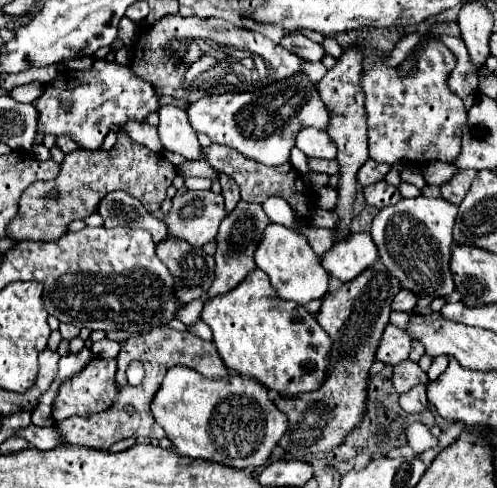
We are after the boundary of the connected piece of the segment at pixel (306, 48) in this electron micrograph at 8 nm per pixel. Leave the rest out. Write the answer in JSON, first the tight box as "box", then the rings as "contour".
{"box":[280,33,326,61],"contour":[[[290,33],[290,35],[286,35],[286,37],[280,41],[280,45],[282,45],[284,49],[292,51],[294,55],[298,55],[298,57],[304,59],[304,61],[320,61],[320,59],[326,55],[324,49],[322,49],[322,45],[314,43],[312,39],[304,37],[302,33]]]}

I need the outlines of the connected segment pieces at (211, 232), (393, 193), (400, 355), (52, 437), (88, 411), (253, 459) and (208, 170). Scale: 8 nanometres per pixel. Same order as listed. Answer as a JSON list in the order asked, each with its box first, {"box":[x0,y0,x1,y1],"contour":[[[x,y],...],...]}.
[{"box":[164,189,228,247],"contour":[[[180,189],[172,199],[172,211],[164,217],[168,233],[186,239],[194,247],[202,247],[218,233],[220,221],[228,215],[222,193]]]},{"box":[364,181,402,209],"contour":[[[378,181],[378,183],[374,183],[374,185],[368,185],[368,187],[364,189],[364,197],[366,197],[366,203],[368,203],[368,205],[378,207],[378,209],[388,207],[388,205],[394,205],[394,203],[398,203],[398,201],[402,199],[398,187],[390,185],[390,183],[386,183],[386,181]]]},{"box":[376,325,412,367],"contour":[[[388,325],[382,335],[380,347],[376,351],[376,359],[386,365],[392,365],[392,367],[406,361],[408,353],[410,353],[410,341],[412,339],[408,337],[406,331],[402,331],[400,327]]]},{"box":[14,425,62,451],"contour":[[[28,425],[24,429],[18,429],[14,435],[26,439],[30,443],[30,447],[40,449],[40,451],[48,451],[48,449],[54,449],[54,447],[62,445],[62,439],[60,439],[60,433],[58,433],[56,427]]]},{"box":[52,357,118,421],"contour":[[[94,357],[80,373],[66,379],[58,387],[58,393],[56,393],[56,399],[54,399],[54,405],[52,405],[54,421],[64,421],[72,415],[86,417],[86,415],[94,415],[94,413],[110,409],[116,395],[118,395],[118,385],[114,381],[114,373],[116,373],[116,359]]]},{"box":[150,365,288,469],"contour":[[[176,365],[174,369],[168,369],[150,407],[156,423],[162,425],[162,429],[166,431],[166,437],[172,441],[174,449],[180,455],[190,459],[216,461],[220,465],[234,467],[234,469],[256,469],[264,465],[288,427],[286,415],[282,415],[282,411],[278,411],[278,407],[268,399],[268,391],[258,381],[250,377],[240,377],[240,375],[208,379],[184,365]]]},{"box":[178,161,216,179],"contour":[[[184,161],[178,167],[178,171],[184,177],[208,177],[208,179],[214,179],[216,177],[216,171],[206,161]]]}]

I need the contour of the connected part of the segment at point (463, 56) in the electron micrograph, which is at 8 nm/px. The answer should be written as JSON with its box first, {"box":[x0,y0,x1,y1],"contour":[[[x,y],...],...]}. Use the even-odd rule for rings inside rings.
{"box":[438,35,478,109],"contour":[[[438,35],[438,41],[442,41],[456,57],[456,67],[448,75],[448,87],[452,93],[456,93],[464,101],[464,107],[470,109],[478,95],[478,75],[476,75],[474,67],[470,65],[468,49],[462,43],[462,39],[458,39],[458,37]]]}

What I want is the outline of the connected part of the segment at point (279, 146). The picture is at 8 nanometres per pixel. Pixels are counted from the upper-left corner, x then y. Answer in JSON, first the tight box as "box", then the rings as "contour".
{"box":[188,71,330,165],"contour":[[[300,71],[298,75],[290,75],[290,79],[282,79],[282,83],[270,83],[270,87],[262,87],[252,93],[206,95],[188,107],[188,117],[192,127],[198,133],[206,133],[212,139],[212,143],[232,147],[248,159],[260,161],[264,165],[284,165],[290,159],[290,149],[296,145],[298,131],[306,127],[326,129],[330,121],[330,109],[322,103],[318,87],[312,85],[310,77],[304,71]]]}

